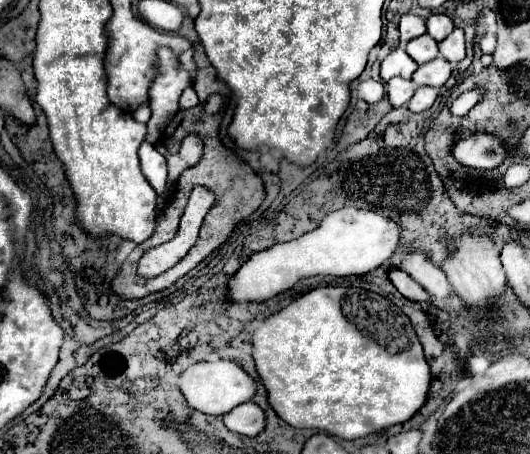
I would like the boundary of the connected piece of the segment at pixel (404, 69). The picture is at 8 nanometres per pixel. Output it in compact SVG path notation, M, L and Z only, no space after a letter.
M403 47L393 49L383 61L381 61L381 79L387 83L393 77L403 77L403 79L411 79L411 75L415 73L417 63L405 53Z

